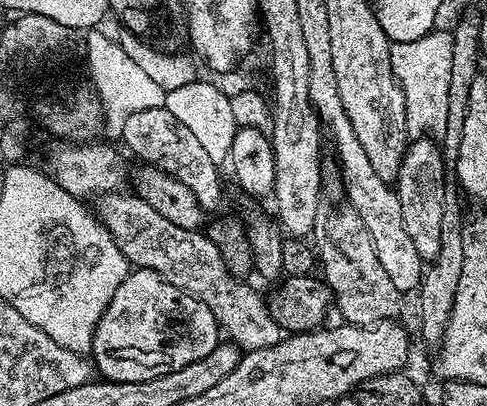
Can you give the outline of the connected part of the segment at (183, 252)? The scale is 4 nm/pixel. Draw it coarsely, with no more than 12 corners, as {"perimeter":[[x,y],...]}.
{"perimeter":[[132,192],[95,216],[130,266],[199,298],[242,351],[283,330],[204,232]]}

